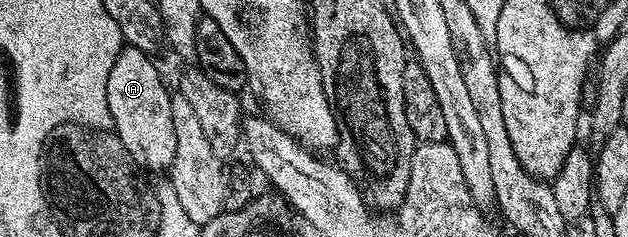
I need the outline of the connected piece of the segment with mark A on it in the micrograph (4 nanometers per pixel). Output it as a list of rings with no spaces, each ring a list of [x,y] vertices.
[[[129,47],[122,48],[116,63],[112,63],[112,71],[108,71],[106,98],[108,99],[108,111],[112,115],[114,124],[112,132],[120,139],[120,143],[124,143],[134,164],[143,170],[162,169],[166,171],[169,170],[172,159],[176,155],[176,130],[172,127],[172,107],[170,106],[172,93],[171,90],[166,90],[166,85],[162,82],[154,61],[155,58],[144,51]]]

